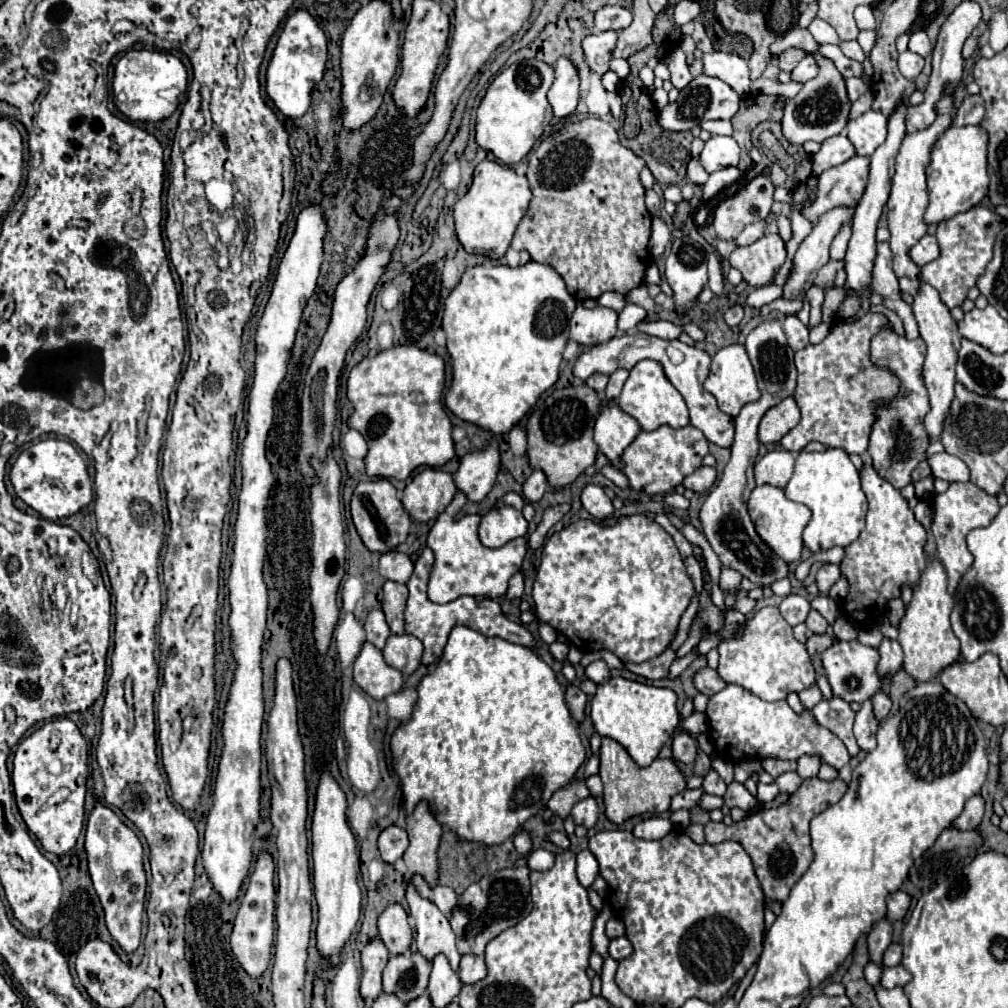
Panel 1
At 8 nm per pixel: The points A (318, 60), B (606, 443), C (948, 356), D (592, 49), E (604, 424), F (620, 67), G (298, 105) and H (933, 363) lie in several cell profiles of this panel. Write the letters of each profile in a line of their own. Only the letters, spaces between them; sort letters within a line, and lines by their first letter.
A G
B E
C H
D
F

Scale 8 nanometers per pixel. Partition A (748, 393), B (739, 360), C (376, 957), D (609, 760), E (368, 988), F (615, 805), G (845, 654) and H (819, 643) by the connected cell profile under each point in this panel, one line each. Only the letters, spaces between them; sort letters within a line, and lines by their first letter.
A B
C E
D F
G
H

